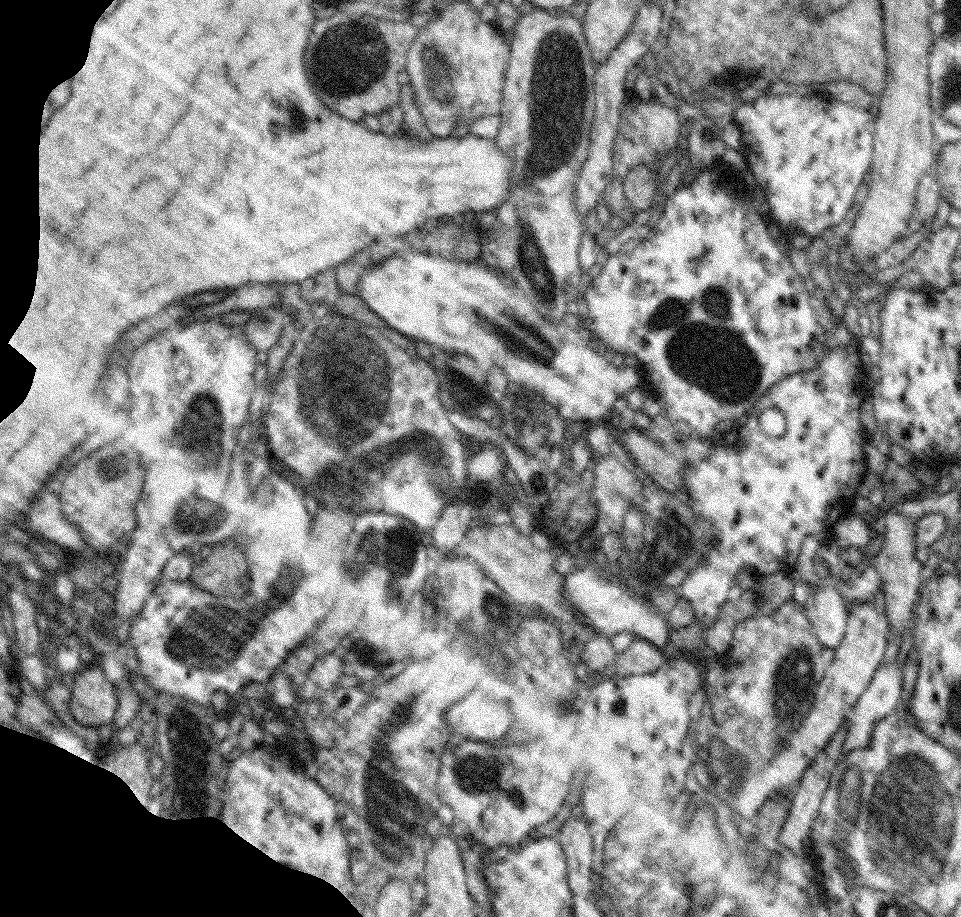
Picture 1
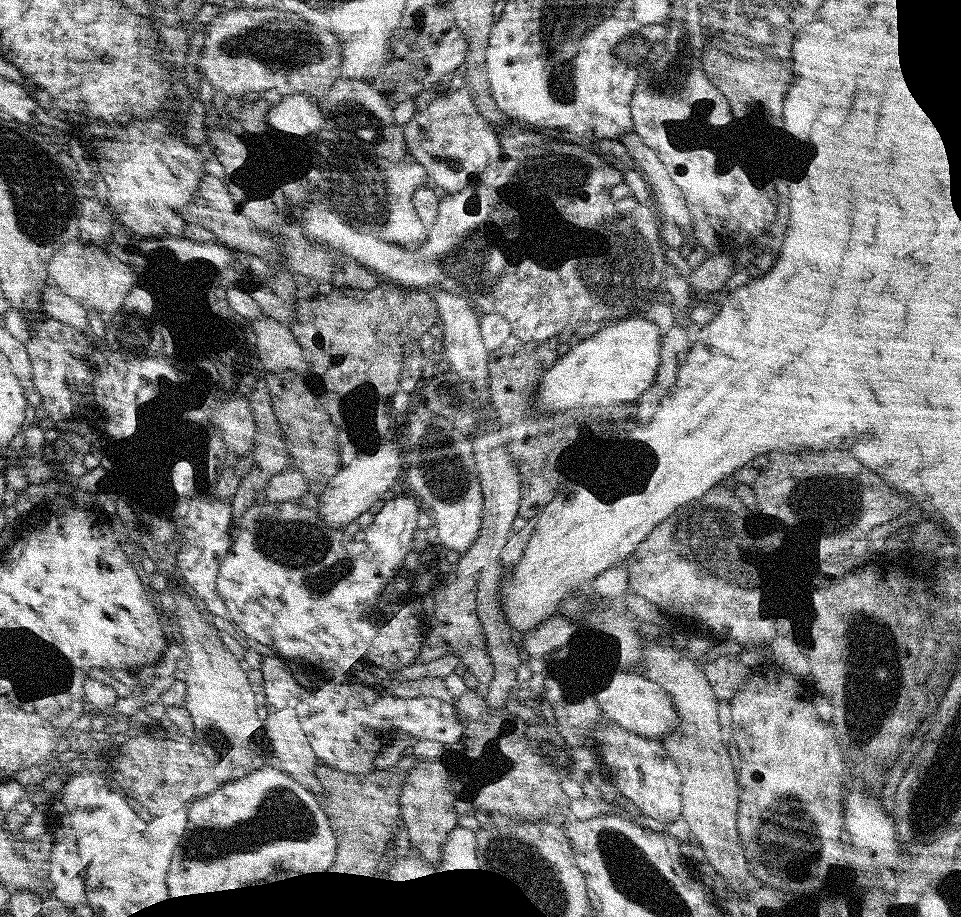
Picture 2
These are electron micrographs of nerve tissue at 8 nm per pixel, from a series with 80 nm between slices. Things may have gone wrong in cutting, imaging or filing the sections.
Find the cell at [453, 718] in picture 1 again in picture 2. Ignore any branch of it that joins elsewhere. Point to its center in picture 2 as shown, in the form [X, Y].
[302, 114]

